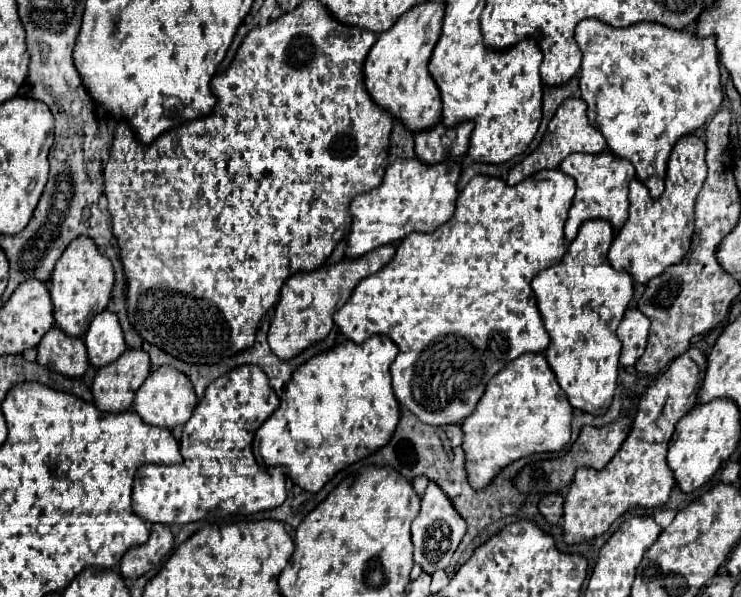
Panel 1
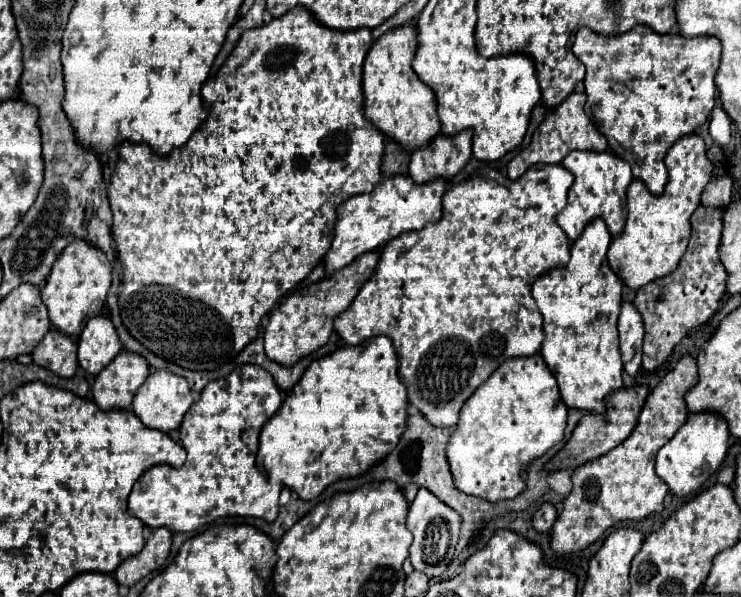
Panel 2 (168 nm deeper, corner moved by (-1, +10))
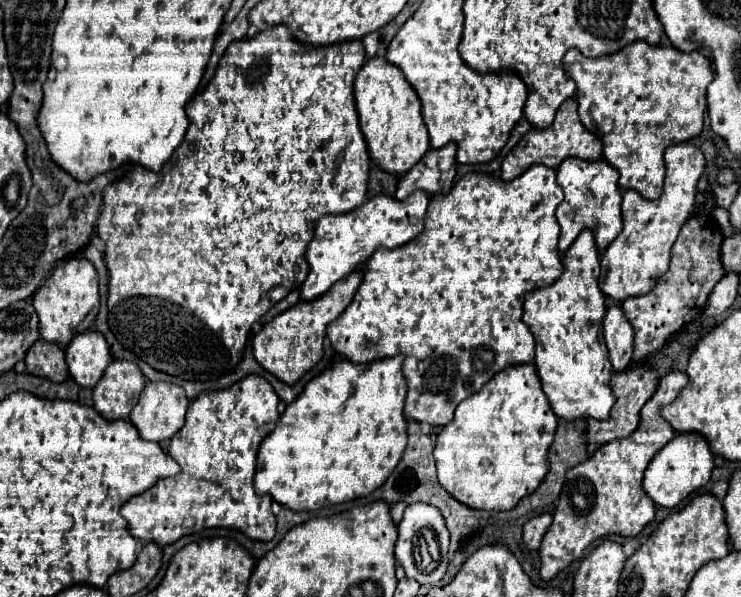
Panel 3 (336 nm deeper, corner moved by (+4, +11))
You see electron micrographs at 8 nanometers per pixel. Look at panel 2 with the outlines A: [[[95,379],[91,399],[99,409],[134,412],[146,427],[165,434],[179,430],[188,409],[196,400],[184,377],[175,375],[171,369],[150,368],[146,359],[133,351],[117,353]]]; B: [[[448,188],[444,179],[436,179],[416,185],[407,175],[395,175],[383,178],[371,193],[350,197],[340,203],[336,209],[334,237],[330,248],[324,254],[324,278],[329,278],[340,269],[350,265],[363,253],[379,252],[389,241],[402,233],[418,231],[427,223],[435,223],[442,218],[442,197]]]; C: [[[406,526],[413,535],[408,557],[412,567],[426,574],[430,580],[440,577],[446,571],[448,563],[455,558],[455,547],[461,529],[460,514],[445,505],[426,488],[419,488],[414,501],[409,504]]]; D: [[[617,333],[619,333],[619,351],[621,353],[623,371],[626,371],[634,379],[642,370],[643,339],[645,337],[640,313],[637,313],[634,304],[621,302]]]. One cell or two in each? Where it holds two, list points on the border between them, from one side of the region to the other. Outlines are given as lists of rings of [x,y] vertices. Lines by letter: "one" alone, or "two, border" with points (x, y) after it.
A: two, border (152, 369), (135, 393), (130, 410)
B: one
C: one
D: one

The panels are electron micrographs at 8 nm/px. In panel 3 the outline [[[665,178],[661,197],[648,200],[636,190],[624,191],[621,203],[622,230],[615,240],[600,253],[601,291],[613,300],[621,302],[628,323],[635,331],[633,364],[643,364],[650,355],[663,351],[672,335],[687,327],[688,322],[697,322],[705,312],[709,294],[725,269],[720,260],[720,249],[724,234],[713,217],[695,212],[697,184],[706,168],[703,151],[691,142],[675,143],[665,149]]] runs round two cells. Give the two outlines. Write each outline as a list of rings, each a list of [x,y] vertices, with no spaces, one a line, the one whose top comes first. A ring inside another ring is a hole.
[[[691,142],[675,143],[665,149],[665,178],[661,197],[648,200],[636,190],[624,191],[621,203],[622,230],[600,253],[601,291],[623,303],[631,296],[648,294],[671,264],[671,249],[686,223],[694,215],[697,184],[706,168],[703,151]]]
[[[700,212],[691,215],[683,224],[677,241],[671,249],[671,264],[668,271],[659,277],[648,294],[631,296],[621,303],[628,323],[635,331],[633,364],[643,364],[650,355],[663,351],[672,335],[687,327],[688,322],[697,322],[705,312],[709,294],[725,269],[720,260],[720,249],[724,234],[713,217]]]

